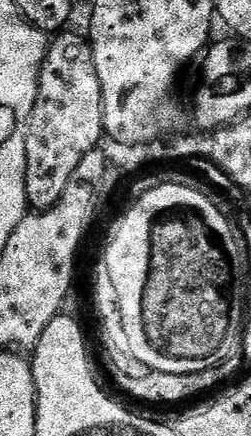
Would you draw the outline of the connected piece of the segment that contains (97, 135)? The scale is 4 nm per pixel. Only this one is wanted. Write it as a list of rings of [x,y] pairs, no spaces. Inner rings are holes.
[[[72,29],[57,34],[49,42],[48,52],[40,70],[38,97],[34,101],[26,133],[26,197],[29,208],[36,211],[49,211],[54,205],[58,205],[62,193],[66,193],[66,189],[76,179],[76,170],[78,165],[82,165],[86,153],[97,150],[101,146],[100,138],[103,140],[106,135],[104,98],[102,81],[98,77],[98,65],[94,61],[91,42],[81,35],[75,35]]]

